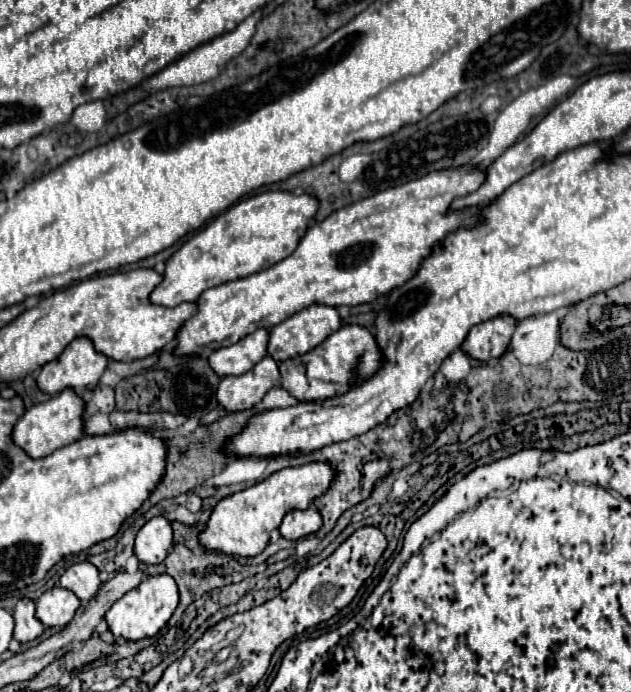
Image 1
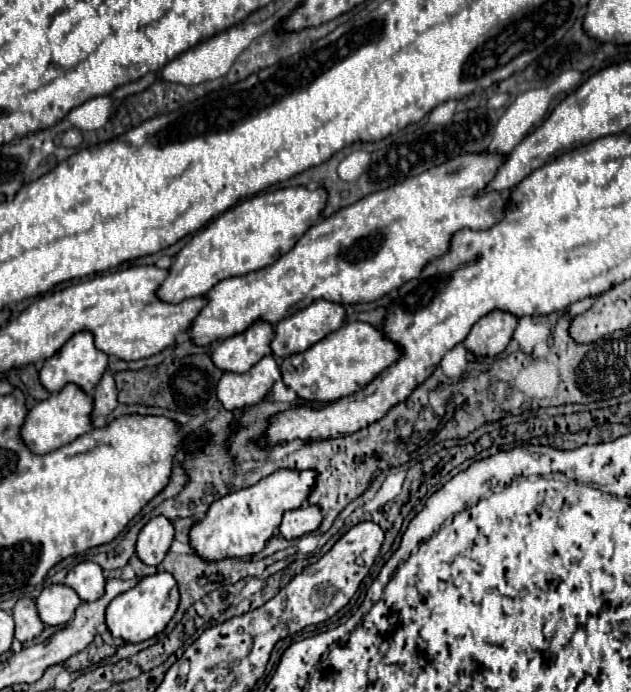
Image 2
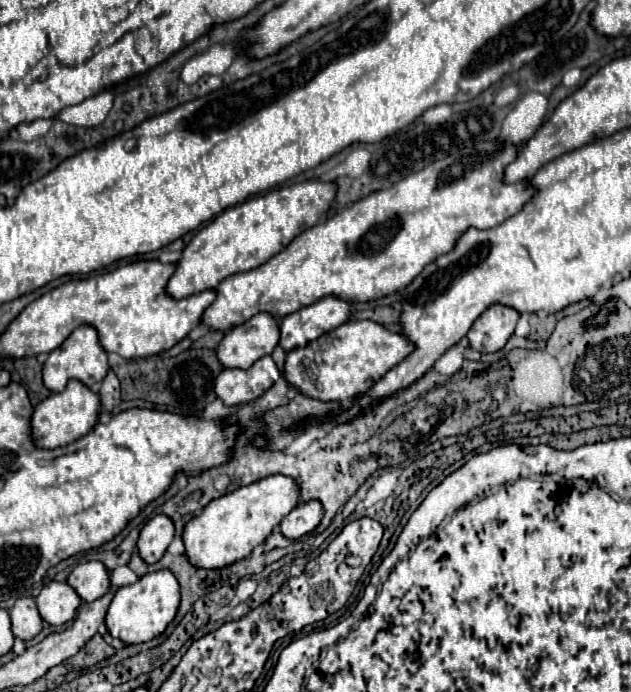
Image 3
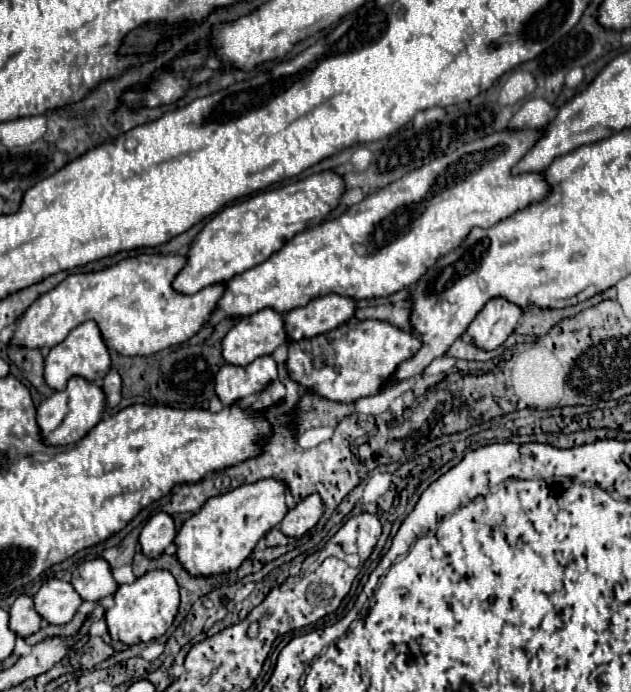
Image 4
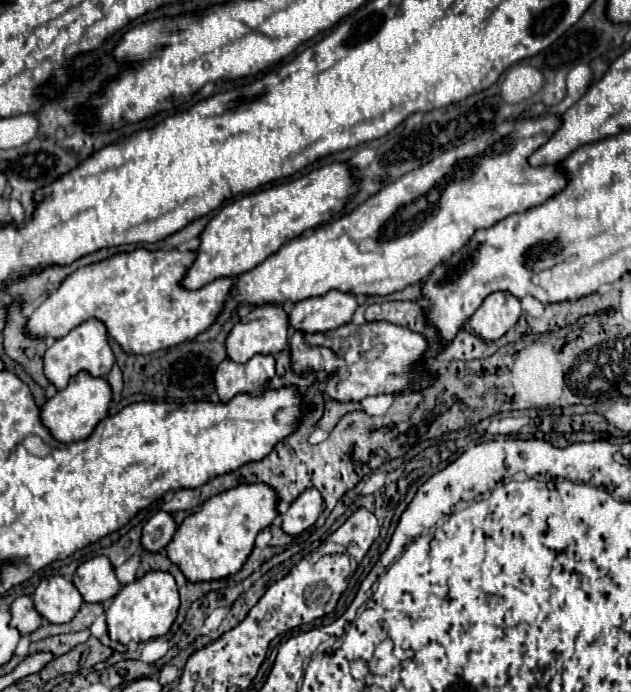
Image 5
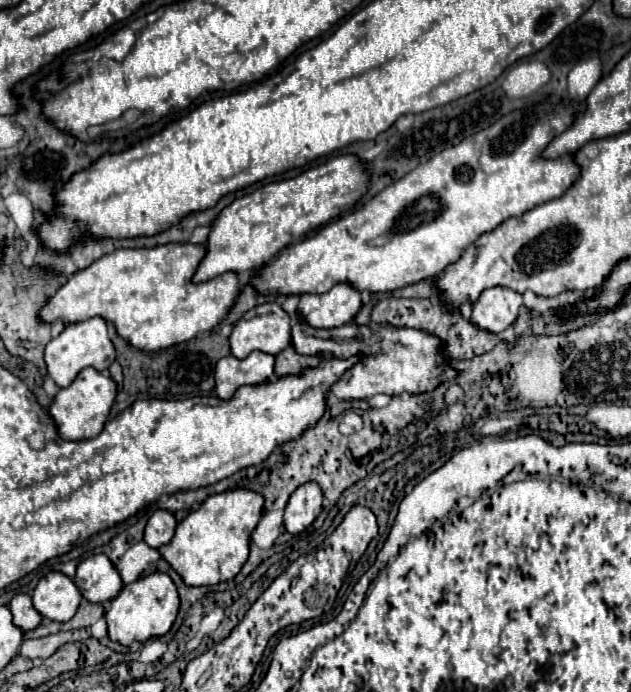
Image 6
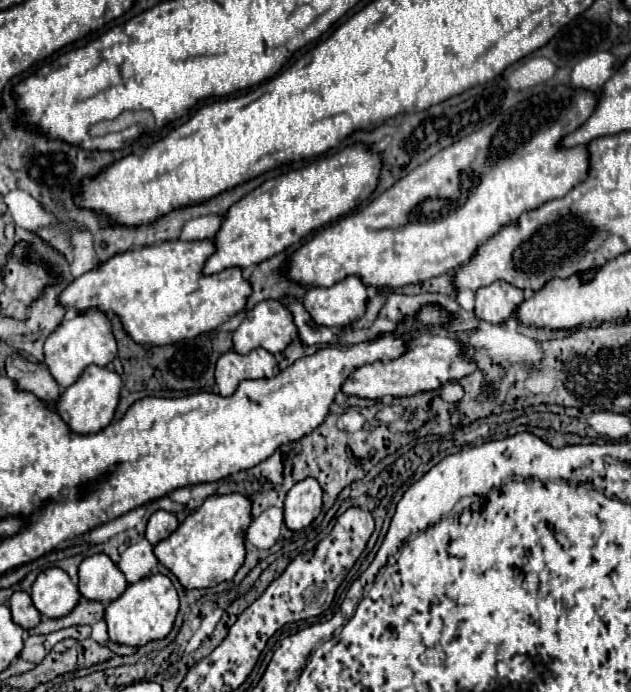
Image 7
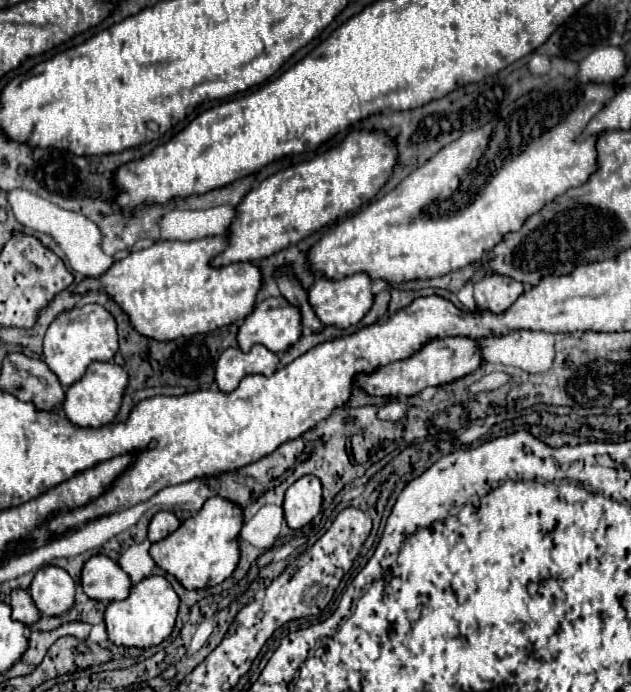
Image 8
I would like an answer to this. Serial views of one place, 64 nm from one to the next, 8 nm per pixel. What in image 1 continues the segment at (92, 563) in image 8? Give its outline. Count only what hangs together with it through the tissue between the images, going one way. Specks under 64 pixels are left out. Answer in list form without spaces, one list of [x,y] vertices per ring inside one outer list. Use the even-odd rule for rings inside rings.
[[[80,562],[64,572],[64,576],[60,578],[60,586],[72,590],[80,600],[92,600],[98,594],[102,580],[94,564]]]

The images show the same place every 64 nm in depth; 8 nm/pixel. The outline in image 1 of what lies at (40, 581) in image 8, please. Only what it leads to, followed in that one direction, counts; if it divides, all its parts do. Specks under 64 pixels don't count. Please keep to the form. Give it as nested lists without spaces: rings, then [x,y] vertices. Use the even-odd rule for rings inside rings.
[[[54,586],[38,598],[36,618],[44,626],[66,626],[74,618],[78,608],[80,608],[80,598],[74,592],[62,586]]]

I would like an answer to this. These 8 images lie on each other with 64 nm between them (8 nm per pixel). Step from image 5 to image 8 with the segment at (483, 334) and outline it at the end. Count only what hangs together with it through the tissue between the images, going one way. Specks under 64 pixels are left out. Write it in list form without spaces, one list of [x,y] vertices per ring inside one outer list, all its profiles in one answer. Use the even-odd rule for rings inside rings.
[[[486,274],[484,278],[474,282],[474,298],[480,310],[490,310],[500,314],[510,308],[510,304],[524,292],[522,282],[502,276],[502,274]]]

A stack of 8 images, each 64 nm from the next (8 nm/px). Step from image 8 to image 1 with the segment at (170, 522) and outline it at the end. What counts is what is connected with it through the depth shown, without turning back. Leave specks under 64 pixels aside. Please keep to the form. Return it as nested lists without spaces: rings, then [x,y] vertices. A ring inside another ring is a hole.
[[[166,518],[148,520],[136,534],[134,554],[144,564],[160,564],[172,546],[172,526]]]

